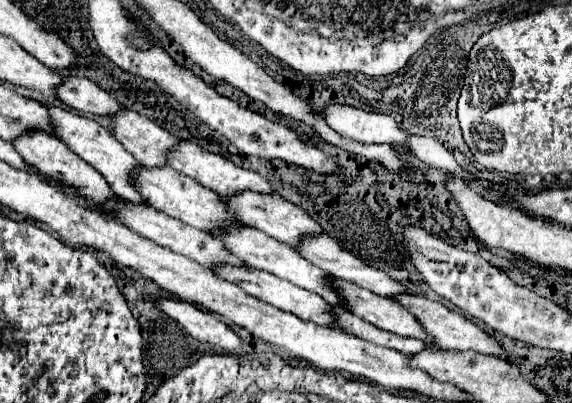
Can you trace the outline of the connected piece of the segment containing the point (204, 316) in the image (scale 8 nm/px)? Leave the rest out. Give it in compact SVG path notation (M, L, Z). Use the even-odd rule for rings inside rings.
M157 298L155 306L169 318L179 322L187 330L187 334L191 334L199 342L209 342L229 352L241 346L241 338L225 322L221 322L215 314L203 312L191 302L183 302L177 298Z

